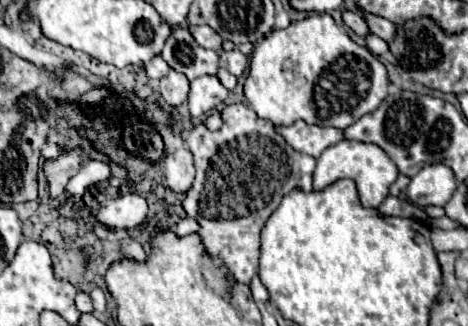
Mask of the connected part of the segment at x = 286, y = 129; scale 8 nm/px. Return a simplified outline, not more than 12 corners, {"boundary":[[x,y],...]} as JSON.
{"boundary":[[302,120],[276,132],[298,152],[318,158],[344,140],[344,130]]}

